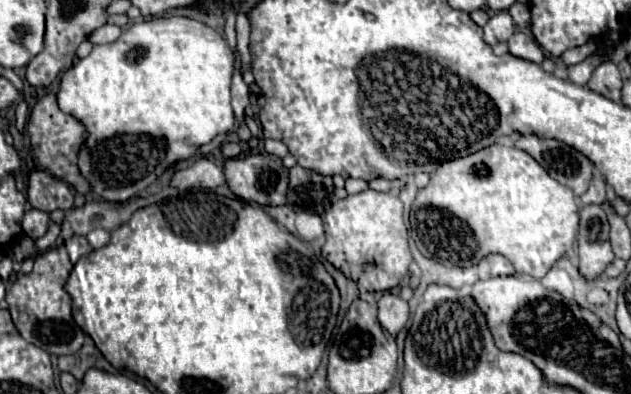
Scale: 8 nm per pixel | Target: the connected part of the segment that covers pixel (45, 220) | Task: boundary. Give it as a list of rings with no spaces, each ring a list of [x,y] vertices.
[[[31,208],[31,210],[25,212],[23,222],[21,222],[21,228],[23,228],[23,232],[25,232],[29,238],[37,240],[37,238],[45,236],[45,232],[47,232],[47,228],[49,228],[49,214]]]

